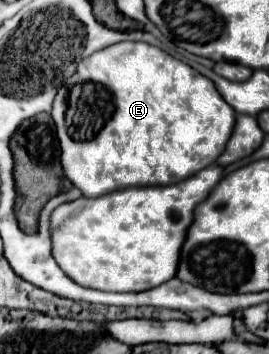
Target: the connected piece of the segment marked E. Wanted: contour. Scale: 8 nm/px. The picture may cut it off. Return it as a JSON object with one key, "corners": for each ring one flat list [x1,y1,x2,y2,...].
{"corners":[[119,42,119,44,107,46,103,50,97,50,91,56,83,58,77,64,75,74,71,78,67,78,67,82,63,82,63,86,59,88,59,92,53,100,51,116,53,116,53,122,55,122,55,132,57,132,57,138,59,138,59,146,61,146,63,172,71,180,71,184,77,186,83,192,83,196,89,196,89,198,103,196,103,194,109,194,113,190,121,190,121,188,129,188,129,186,175,184,175,182,185,180,187,176,193,176,195,172,203,170,205,166,209,166,217,160,217,156,225,150,225,144,227,144,227,140,231,136,231,130,233,130,233,124,235,124,235,110,231,110,231,106,227,106,227,102,223,102,223,98,219,96,219,92,215,90,215,86,209,78,205,78,203,74,199,74,191,66,183,64,181,60,169,56,161,48,151,46,147,42]]}

